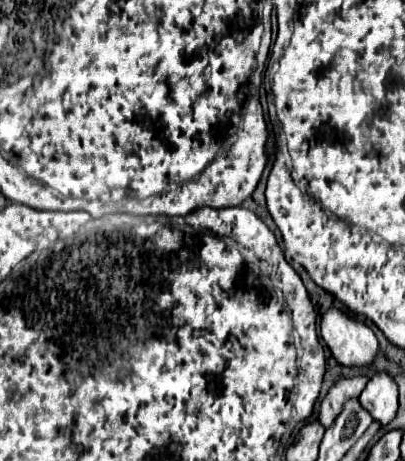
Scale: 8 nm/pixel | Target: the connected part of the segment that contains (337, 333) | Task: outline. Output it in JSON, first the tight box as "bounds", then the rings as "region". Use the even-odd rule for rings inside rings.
{"bounds":[321,309,379,367],"region":[[[327,309],[321,317],[321,337],[333,357],[347,367],[365,367],[373,361],[379,343],[375,333],[341,309]]]}

